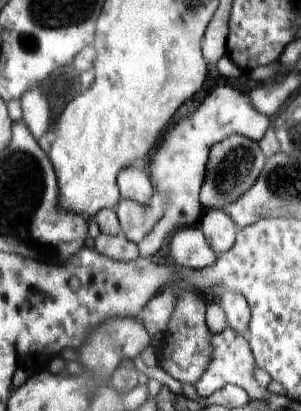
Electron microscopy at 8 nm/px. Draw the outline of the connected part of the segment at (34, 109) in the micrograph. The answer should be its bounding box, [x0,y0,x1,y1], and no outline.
[20,84,50,139]

